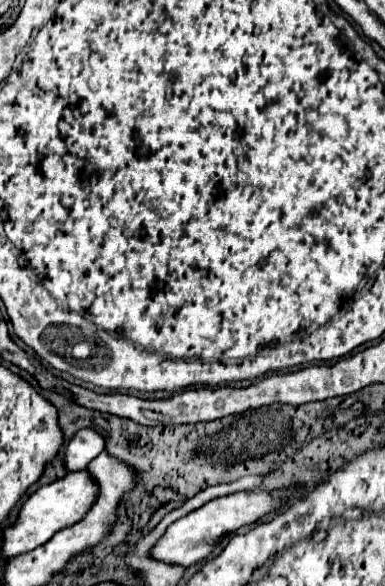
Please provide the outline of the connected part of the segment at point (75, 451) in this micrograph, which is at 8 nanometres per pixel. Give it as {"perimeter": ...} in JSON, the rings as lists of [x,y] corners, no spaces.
{"perimeter":[[[92,428],[78,430],[76,436],[70,440],[70,444],[66,446],[64,464],[70,472],[84,470],[86,464],[90,464],[90,460],[94,460],[104,448],[106,448],[106,440],[102,440],[98,432],[94,432]]]}

